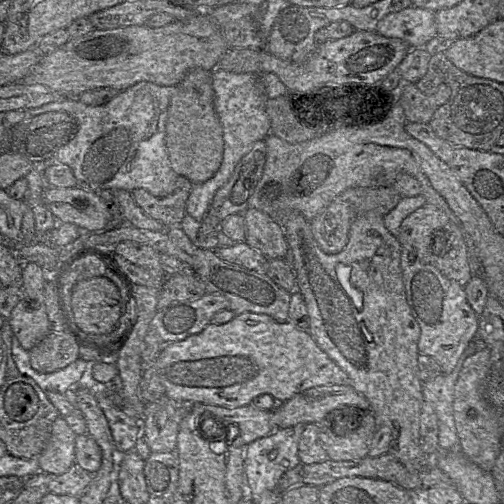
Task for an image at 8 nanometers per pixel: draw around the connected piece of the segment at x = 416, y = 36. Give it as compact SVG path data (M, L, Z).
M410 6L380 20L376 33L404 41L411 49L424 47L436 34L435 12Z

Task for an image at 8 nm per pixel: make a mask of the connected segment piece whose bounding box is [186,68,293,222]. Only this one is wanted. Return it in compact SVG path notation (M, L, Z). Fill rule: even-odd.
M216 68L212 71L214 109L223 129L224 151L220 168L209 180L193 184L186 201L186 214L201 222L216 192L229 180L239 161L253 145L270 134L270 121L266 114L266 100L293 95L272 73L232 73Z

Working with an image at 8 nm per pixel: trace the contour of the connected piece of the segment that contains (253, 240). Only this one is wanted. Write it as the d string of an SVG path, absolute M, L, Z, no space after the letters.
M248 208L244 213L245 242L268 260L284 259L288 244L282 228L264 212Z

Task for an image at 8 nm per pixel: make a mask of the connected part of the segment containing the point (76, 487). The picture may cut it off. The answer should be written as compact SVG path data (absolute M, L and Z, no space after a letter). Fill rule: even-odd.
M74 463L63 474L46 474L47 488L51 493L80 497L92 480L92 474Z

